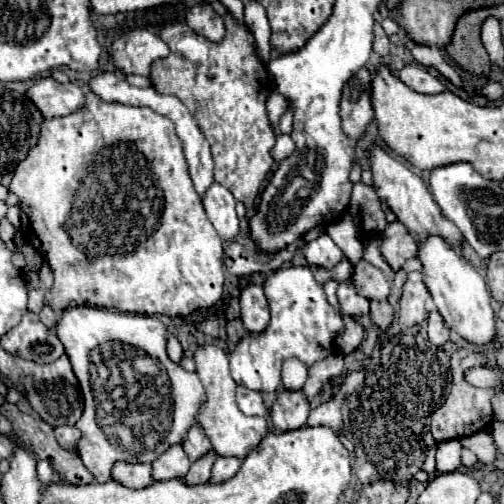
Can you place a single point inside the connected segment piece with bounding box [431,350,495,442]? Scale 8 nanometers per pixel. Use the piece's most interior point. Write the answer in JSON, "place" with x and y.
{"place":[467,410]}

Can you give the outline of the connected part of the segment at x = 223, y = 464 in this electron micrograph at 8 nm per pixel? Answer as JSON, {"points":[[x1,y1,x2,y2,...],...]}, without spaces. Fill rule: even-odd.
{"points":[[217,458,215,464,213,464,213,470,211,470,211,482,225,482,229,478,233,478,239,470,243,460,237,460,237,458]]}

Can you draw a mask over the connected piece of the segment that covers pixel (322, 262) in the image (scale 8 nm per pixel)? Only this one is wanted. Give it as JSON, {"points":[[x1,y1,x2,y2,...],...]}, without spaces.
{"points":[[321,234,317,240,309,242,305,248,305,258,311,266,323,266,323,268,333,268,337,262,345,260,345,254,341,248,331,240,329,234]]}

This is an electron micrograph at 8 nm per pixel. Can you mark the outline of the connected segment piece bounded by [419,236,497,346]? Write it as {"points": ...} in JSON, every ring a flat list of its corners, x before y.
{"points":[[431,236,425,242,421,242,419,260,423,262,425,284,445,324,475,346,491,344,497,338,497,328,495,328,495,314,489,304,491,296,481,274,455,248,449,248,445,240,441,240,439,236]]}

